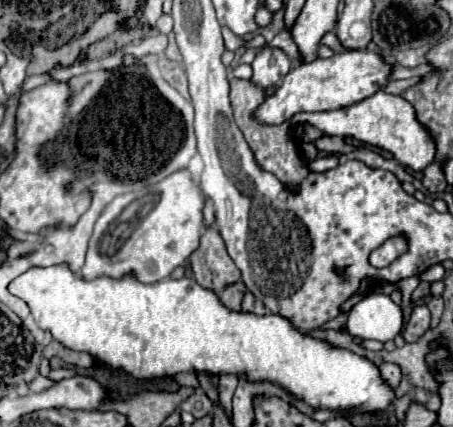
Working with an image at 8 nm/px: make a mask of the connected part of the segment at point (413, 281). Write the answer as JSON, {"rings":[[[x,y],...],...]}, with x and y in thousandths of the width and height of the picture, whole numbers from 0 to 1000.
{"rings":[[[901,649],[896,658],[883,658],[883,663],[879,663],[879,672],[887,677],[887,700],[892,700],[892,710],[887,710],[887,714],[901,714],[905,686],[923,672],[923,663],[927,663],[927,649]]]}

